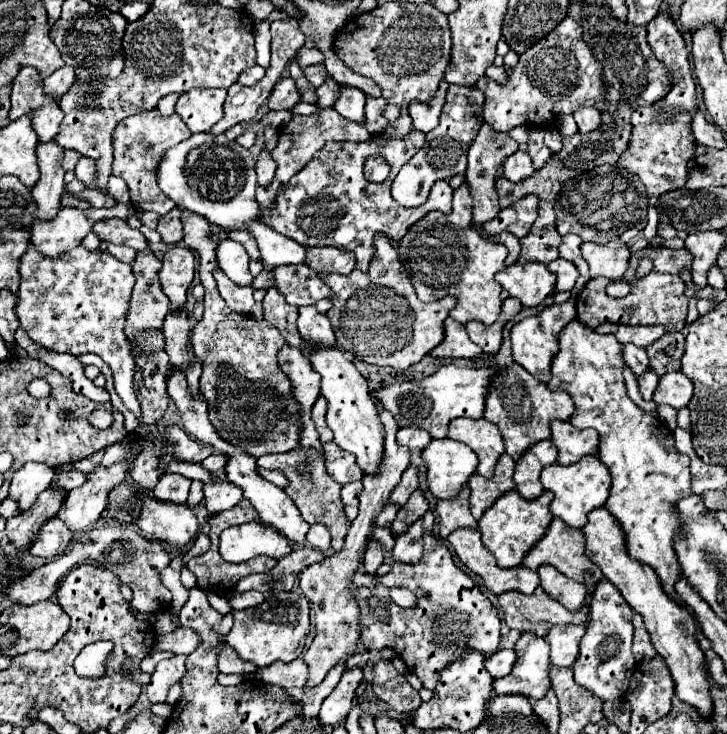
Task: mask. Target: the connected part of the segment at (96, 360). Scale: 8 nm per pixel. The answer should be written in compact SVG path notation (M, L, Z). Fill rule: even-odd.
M80 355L80 357L78 357L78 361L80 361L82 365L96 365L96 367L102 371L102 375L106 377L106 389L108 389L108 393L112 393L112 391L114 391L112 371L110 371L110 367L108 367L100 357L96 357L96 355Z

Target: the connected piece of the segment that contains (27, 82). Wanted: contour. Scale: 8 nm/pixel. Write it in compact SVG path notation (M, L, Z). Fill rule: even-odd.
M24 67L14 81L12 109L8 117L10 121L16 121L26 113L32 113L32 129L40 143L48 143L56 137L64 113L52 97L44 95L42 79L32 71L32 67Z

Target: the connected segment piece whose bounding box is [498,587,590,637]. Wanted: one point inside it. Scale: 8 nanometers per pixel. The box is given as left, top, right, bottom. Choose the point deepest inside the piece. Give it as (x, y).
(538, 613)

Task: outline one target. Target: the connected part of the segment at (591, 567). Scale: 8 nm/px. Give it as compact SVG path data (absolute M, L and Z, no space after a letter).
M554 517L554 521L552 521L548 533L544 535L544 539L538 541L538 543L534 545L534 549L524 557L524 565L526 565L528 569L532 569L532 571L536 571L540 565L552 565L552 567L556 567L562 575L566 575L566 577L570 577L570 579L586 585L586 587L590 587L590 585L594 585L596 581L602 579L600 567L598 567L596 563L592 563L592 561L588 559L586 551L584 551L584 531L582 531L582 529L572 529L570 525L564 525L564 521L560 521L560 519L556 519L556 517Z

